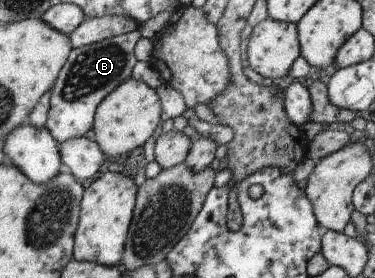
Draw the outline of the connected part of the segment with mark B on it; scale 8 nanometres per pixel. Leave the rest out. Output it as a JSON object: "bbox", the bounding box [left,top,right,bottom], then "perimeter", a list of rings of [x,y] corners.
{"bbox":[45,27,139,144],"perimeter":[[[139,27],[125,35],[110,37],[94,44],[70,49],[66,62],[58,71],[52,84],[45,127],[50,136],[60,144],[72,137],[86,134],[93,128],[93,116],[98,103],[112,92],[116,85],[128,80],[135,63],[134,43],[138,40]]]}

